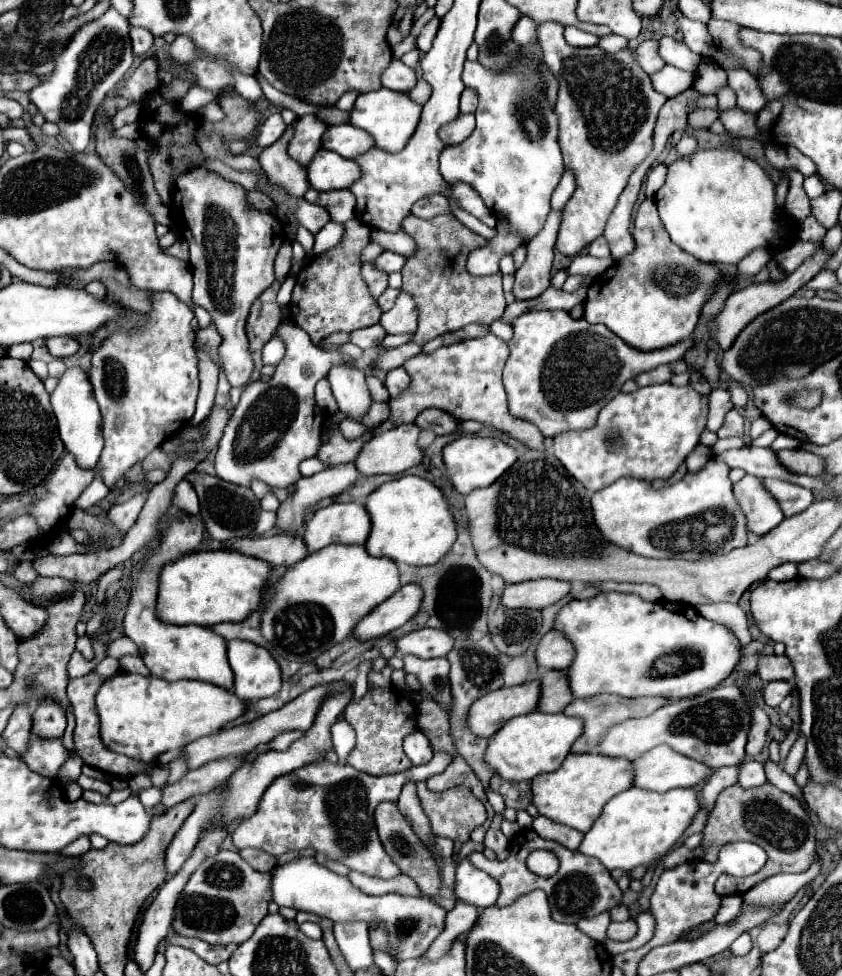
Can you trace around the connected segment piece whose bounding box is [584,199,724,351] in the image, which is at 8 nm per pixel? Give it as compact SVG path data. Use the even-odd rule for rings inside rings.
M652 199L640 203L632 235L636 241L632 255L620 259L620 263L608 267L608 273L594 277L590 283L584 319L606 325L624 343L642 351L674 345L692 335L704 303L724 273L714 263L698 261L670 241ZM658 281L664 281L664 285Z

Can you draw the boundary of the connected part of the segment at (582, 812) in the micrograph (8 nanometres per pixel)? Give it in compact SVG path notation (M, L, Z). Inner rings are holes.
M570 753L558 767L558 771L534 777L532 803L538 807L540 815L546 815L556 823L564 823L586 833L592 827L592 823L600 817L602 807L614 795L632 787L632 779L634 779L634 765L628 759L608 759L606 755L600 753L584 753L584 755Z

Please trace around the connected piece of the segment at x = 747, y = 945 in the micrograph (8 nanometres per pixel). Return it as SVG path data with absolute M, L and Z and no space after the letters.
M742 933L732 945L730 945L730 953L732 955L744 955L752 949L752 941L750 941L750 935L748 933Z

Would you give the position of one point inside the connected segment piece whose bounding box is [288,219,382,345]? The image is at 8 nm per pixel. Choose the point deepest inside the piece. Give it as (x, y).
(330, 296)

